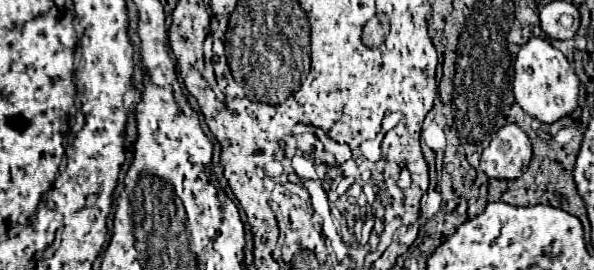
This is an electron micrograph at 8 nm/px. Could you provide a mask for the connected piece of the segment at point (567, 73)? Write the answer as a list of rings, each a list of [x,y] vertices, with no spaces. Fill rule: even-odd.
[[[532,37],[520,51],[514,63],[514,97],[516,103],[534,119],[540,123],[554,123],[566,115],[570,115],[578,107],[578,77],[574,73],[574,67],[568,63],[568,59],[550,45],[550,41]]]

